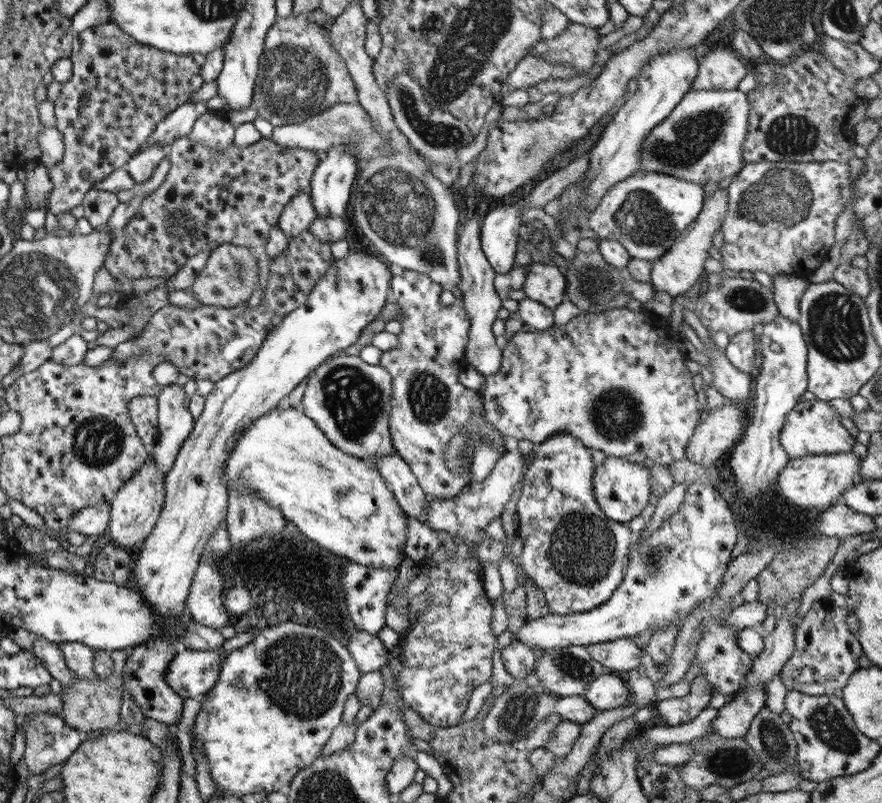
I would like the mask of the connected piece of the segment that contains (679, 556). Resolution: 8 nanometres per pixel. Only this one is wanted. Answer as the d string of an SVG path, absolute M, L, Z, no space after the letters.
M703 479L689 483L686 486L682 503L678 510L669 517L667 523L655 529L643 543L637 542L633 549L629 548L621 582L604 603L582 613L558 615L548 612L535 619L527 618L517 628L512 638L526 644L531 649L540 648L545 652L550 649L563 650L567 646L585 646L635 636L649 628L654 633L676 619L678 612L683 612L683 616L687 616L693 609L711 607L713 600L718 598L716 588L721 582L727 565L731 562L729 556L736 542L737 523L720 492Z

